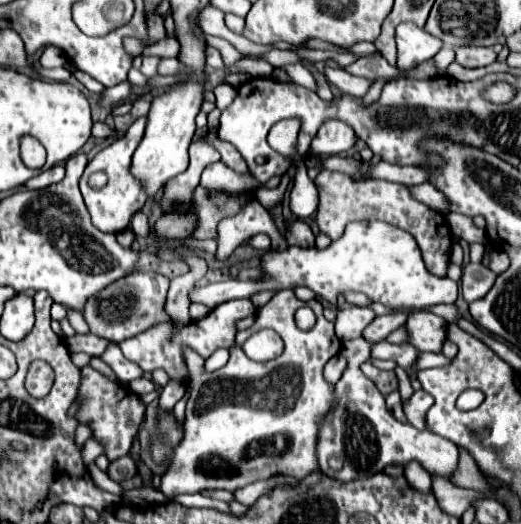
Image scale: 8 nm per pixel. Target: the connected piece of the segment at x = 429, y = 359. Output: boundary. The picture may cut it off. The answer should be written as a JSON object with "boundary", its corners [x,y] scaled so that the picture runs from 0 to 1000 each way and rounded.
{"boundary":[[[804,674],[804,685],[797,689],[797,700],[793,704],[781,704],[785,716],[797,716],[800,708],[808,704],[820,704],[820,700],[846,700],[846,697],[858,697],[862,685],[846,674]]]}

